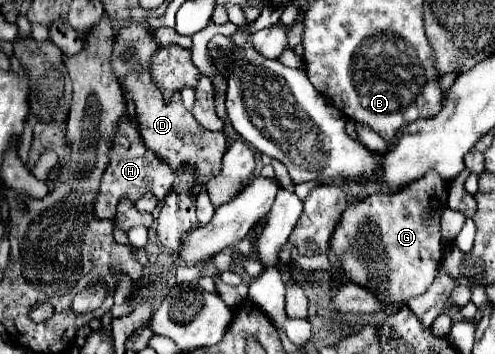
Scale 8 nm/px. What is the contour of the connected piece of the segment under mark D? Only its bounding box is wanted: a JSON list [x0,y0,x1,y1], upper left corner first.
[112,24,226,186]

